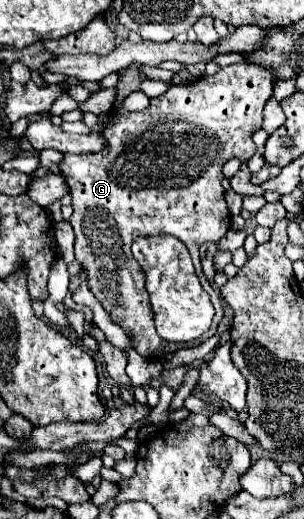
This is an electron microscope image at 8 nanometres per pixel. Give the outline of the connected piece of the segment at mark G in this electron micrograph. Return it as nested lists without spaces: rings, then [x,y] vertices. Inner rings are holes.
[[[250,63],[228,65],[222,67],[218,73],[204,75],[192,83],[172,85],[164,95],[154,97],[148,109],[130,113],[120,109],[118,101],[122,101],[128,93],[138,89],[138,65],[130,65],[120,73],[122,79],[116,85],[118,89],[116,107],[110,111],[110,117],[114,121],[112,127],[104,131],[108,147],[100,153],[64,155],[64,161],[60,163],[60,171],[66,175],[72,195],[72,207],[74,207],[74,213],[70,217],[70,225],[74,227],[76,233],[74,255],[80,267],[88,275],[88,287],[98,299],[98,303],[106,309],[112,323],[130,331],[130,345],[138,351],[138,355],[150,359],[156,355],[170,355],[182,347],[200,345],[204,339],[212,337],[218,329],[218,323],[224,313],[222,299],[220,293],[212,289],[212,285],[202,273],[200,245],[208,241],[214,243],[220,241],[220,237],[224,237],[226,231],[230,229],[230,211],[226,209],[224,189],[222,189],[222,179],[224,179],[222,167],[226,161],[234,157],[246,163],[256,153],[252,135],[262,129],[262,119],[264,119],[262,109],[264,103],[272,97],[274,79],[268,71],[264,71],[264,67],[258,65],[250,65]],[[148,235],[174,235],[176,239],[180,239],[188,247],[200,283],[212,299],[212,305],[216,309],[212,329],[206,335],[202,335],[196,343],[170,343],[156,333],[150,297],[144,285],[144,271],[142,267],[138,267],[138,261],[132,257],[130,251],[134,239]]]

